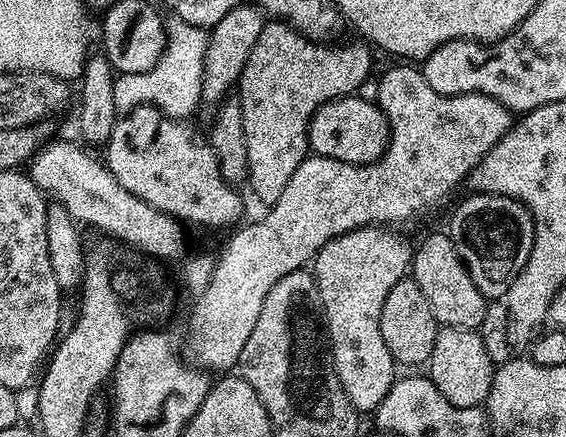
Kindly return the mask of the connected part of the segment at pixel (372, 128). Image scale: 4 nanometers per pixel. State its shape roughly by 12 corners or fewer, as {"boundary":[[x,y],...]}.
{"boundary":[[377,101],[326,102],[310,121],[317,157],[369,166],[390,142]]}

